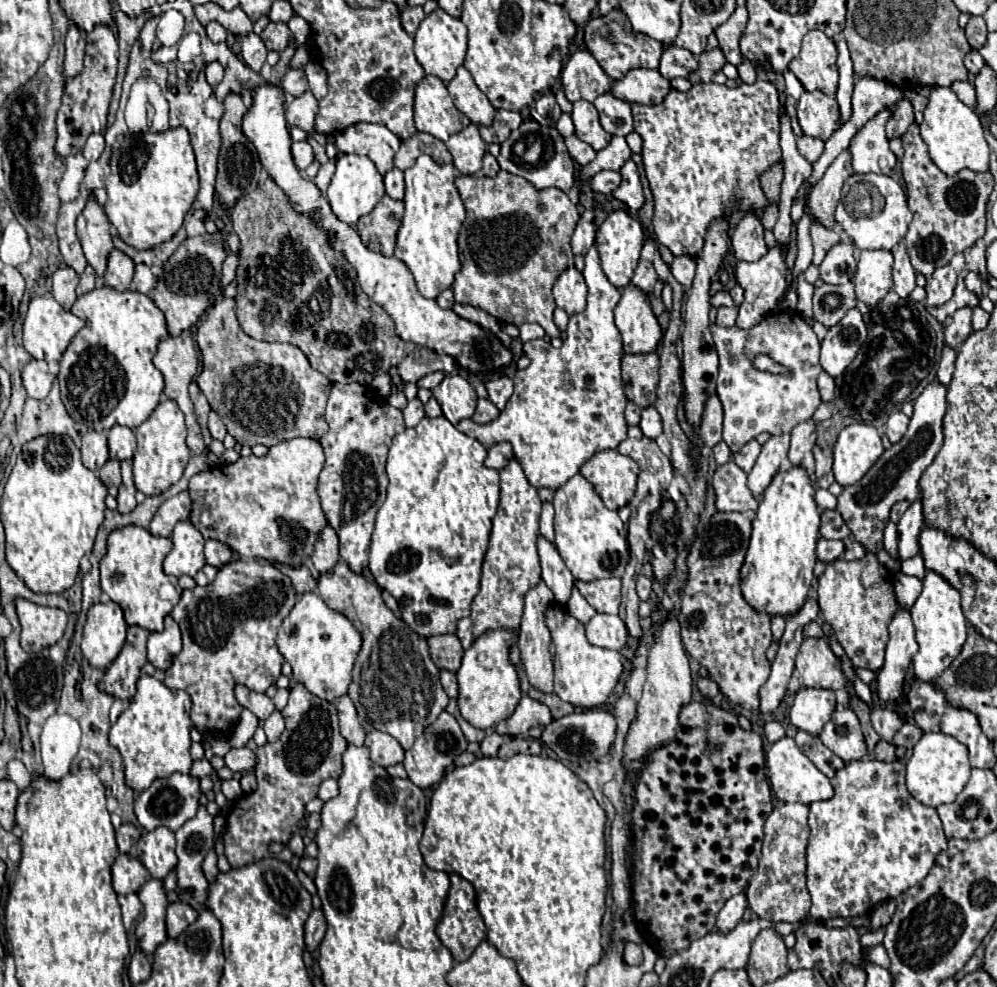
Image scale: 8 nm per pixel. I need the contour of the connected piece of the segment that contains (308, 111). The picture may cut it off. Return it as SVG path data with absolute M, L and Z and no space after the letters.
M308 90L308 92L304 92L302 96L298 96L290 102L290 106L286 108L286 122L290 126L298 126L306 132L312 132L316 112L318 112L318 100Z

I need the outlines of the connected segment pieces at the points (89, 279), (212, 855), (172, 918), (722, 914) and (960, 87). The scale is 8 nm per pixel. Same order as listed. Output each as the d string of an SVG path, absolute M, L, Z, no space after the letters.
M86 266L84 268L84 272L80 274L80 282L78 282L78 296L80 294L86 294L86 292L90 292L92 288L94 288L94 280L96 280L96 274L94 274L94 270L90 268L90 266Z
M210 850L206 854L206 860L202 862L202 872L204 872L204 876L206 876L208 882L214 882L216 874L218 874L218 868L216 868L216 852L214 850Z
M178 900L174 904L168 904L168 912L166 912L166 928L168 928L168 936L176 938L182 930L193 923L199 913L190 905Z
M744 892L732 896L732 898L722 906L722 910L718 912L716 928L718 928L720 932L730 932L730 930L740 922L746 906L748 906L748 902L746 902L746 894L744 894Z
M954 82L952 90L966 106L976 110L976 92L974 92L974 86L970 82Z

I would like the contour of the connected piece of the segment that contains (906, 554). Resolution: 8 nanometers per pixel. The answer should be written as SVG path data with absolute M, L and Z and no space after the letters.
M916 500L898 522L898 552L902 560L908 560L920 552L918 534L924 526L922 520L922 500Z

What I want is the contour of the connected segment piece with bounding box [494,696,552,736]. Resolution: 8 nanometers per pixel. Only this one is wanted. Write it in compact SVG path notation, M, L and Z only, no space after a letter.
M522 696L514 714L508 720L500 722L494 730L500 736L516 736L516 734L528 732L530 728L546 726L550 722L552 722L552 714L550 714L548 706L544 706L538 700L532 700L530 696Z

